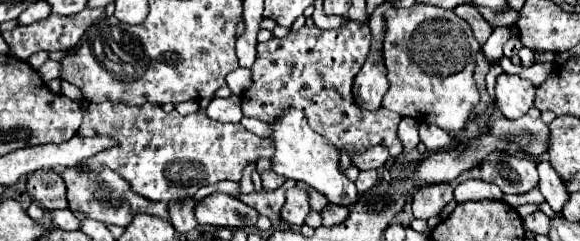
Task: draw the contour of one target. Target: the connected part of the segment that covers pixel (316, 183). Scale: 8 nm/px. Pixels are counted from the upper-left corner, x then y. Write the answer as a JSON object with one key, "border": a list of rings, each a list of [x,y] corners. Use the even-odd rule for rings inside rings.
{"border":[[[285,109],[283,117],[273,123],[273,143],[275,143],[275,155],[273,155],[273,171],[277,175],[283,175],[287,179],[303,181],[315,191],[323,193],[329,203],[333,205],[345,205],[351,207],[357,201],[357,189],[355,183],[351,183],[345,173],[339,169],[339,151],[321,135],[317,135],[305,121],[305,115],[295,109]]]}

